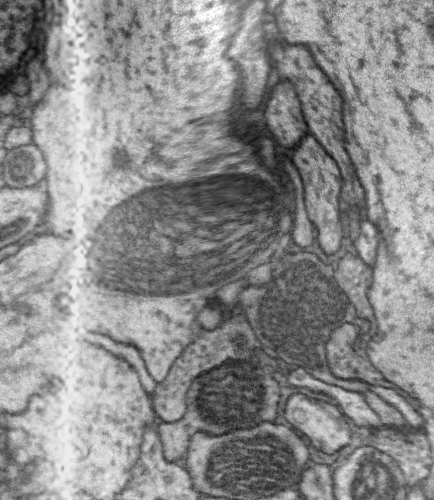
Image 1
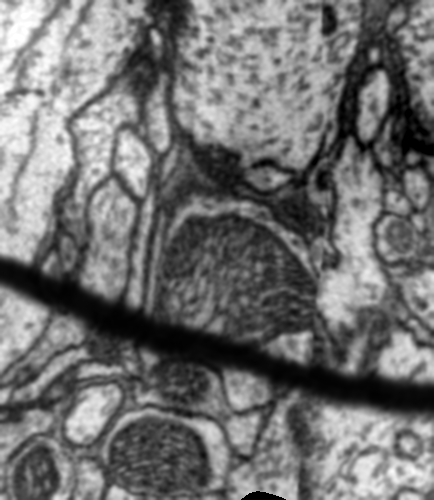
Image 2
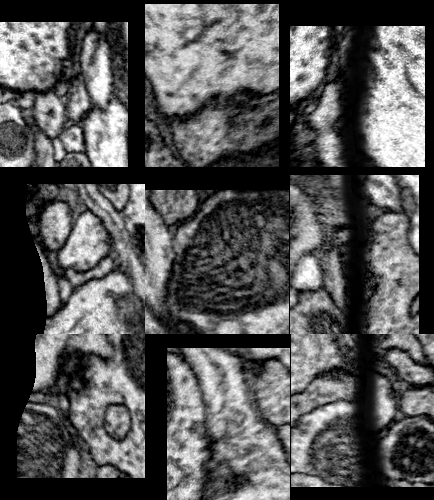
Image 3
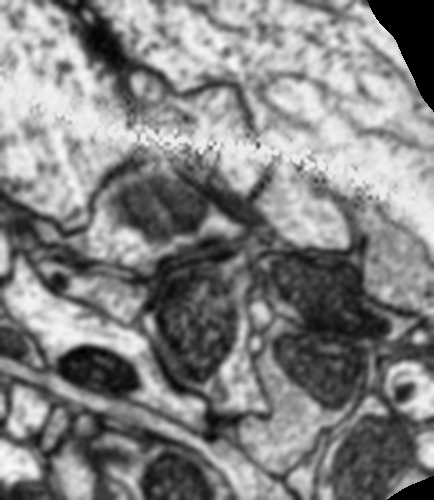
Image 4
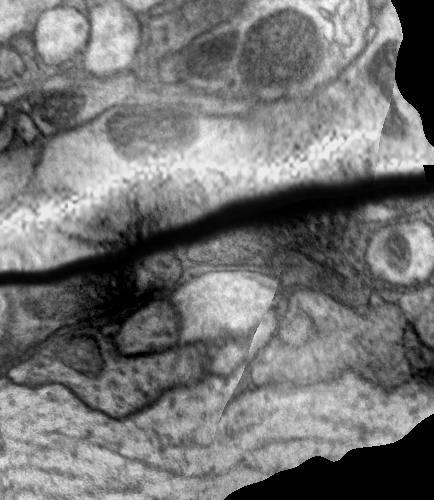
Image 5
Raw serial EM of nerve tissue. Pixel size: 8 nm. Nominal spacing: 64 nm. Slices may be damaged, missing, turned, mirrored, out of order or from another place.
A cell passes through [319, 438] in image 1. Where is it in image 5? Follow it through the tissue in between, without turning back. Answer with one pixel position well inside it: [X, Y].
[410, 255]

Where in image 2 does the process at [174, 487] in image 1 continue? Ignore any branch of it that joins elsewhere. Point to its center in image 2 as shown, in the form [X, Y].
[277, 479]

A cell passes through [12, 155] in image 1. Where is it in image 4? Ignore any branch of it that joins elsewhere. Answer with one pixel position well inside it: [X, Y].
[11, 340]

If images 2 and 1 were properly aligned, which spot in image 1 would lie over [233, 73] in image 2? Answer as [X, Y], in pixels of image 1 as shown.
[165, 51]

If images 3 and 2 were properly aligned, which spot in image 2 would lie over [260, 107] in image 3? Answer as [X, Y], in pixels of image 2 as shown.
[217, 147]

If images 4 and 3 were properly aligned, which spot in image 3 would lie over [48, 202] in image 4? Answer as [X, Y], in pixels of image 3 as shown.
[166, 72]

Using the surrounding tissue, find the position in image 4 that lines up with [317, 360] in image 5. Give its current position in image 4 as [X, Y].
[409, 252]

